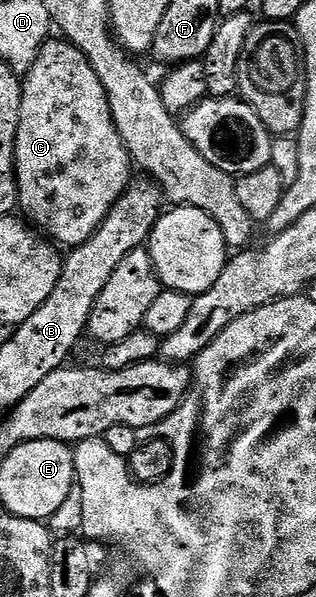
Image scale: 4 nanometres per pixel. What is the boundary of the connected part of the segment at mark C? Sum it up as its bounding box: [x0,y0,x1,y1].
[16,39,134,249]

